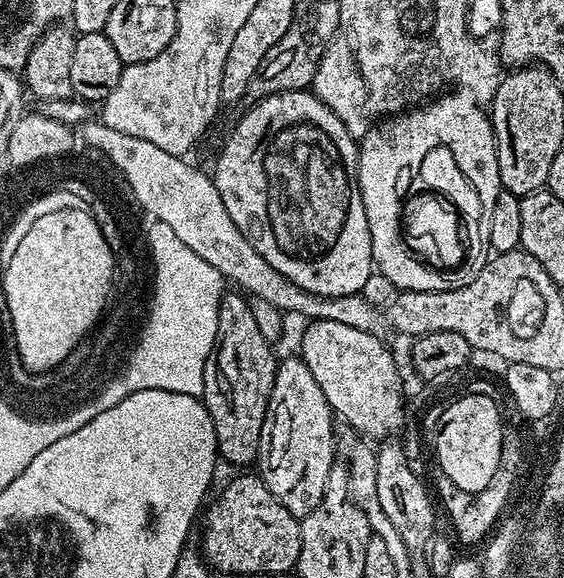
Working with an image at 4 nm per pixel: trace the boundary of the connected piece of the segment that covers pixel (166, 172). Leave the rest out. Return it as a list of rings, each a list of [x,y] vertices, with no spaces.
[[[101,121],[86,123],[80,131],[80,139],[90,147],[95,147],[97,154],[109,160],[117,174],[122,176],[131,187],[135,204],[141,206],[151,216],[151,220],[169,225],[172,233],[192,249],[208,265],[215,267],[223,280],[235,283],[247,296],[261,297],[276,305],[284,313],[290,311],[294,315],[303,315],[303,320],[340,321],[340,325],[349,325],[352,329],[360,329],[360,333],[368,333],[379,337],[385,336],[388,324],[383,312],[376,309],[359,293],[344,297],[324,297],[313,295],[300,285],[288,281],[284,273],[276,273],[252,245],[236,229],[232,217],[228,217],[228,209],[224,209],[224,201],[220,201],[220,193],[216,189],[213,178],[202,171],[197,171],[181,155],[164,153],[152,141],[144,141],[144,137],[132,137],[128,133],[120,133],[120,129],[107,127]]]

